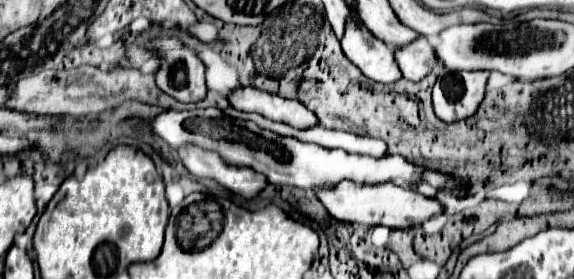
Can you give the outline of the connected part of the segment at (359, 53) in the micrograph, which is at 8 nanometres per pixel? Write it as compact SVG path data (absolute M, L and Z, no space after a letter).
M351 16L345 24L345 34L341 38L343 54L371 80L389 84L401 78L397 64L393 62L393 50L377 40L369 30L359 26Z

